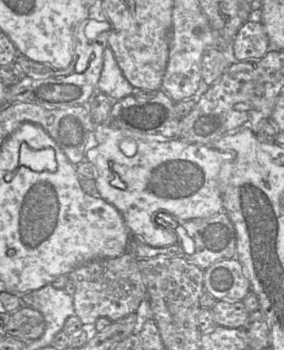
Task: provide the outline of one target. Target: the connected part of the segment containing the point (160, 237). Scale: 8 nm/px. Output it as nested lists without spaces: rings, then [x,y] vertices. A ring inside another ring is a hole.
[[[108,123],[95,126],[93,142],[85,153],[85,160],[92,163],[97,171],[95,180],[99,196],[116,207],[121,213],[131,234],[152,247],[166,247],[177,243],[174,228],[169,228],[173,218],[189,220],[205,218],[223,211],[220,185],[220,170],[224,163],[235,159],[234,152],[221,152],[209,145],[187,143],[180,139],[155,137],[121,130]]]

